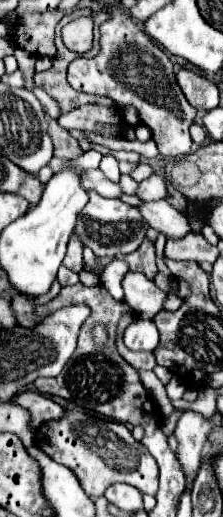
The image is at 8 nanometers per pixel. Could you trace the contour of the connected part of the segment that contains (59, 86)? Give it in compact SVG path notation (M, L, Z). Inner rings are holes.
M61 21L55 29L55 46L57 56L53 58L53 66L47 72L37 72L35 74L35 84L43 88L49 96L53 96L61 104L61 112L85 106L85 104L99 104L99 106L113 106L111 98L99 98L99 96L89 96L85 92L73 90L67 82L67 66L73 62L79 54L71 52L65 48L61 37Z

